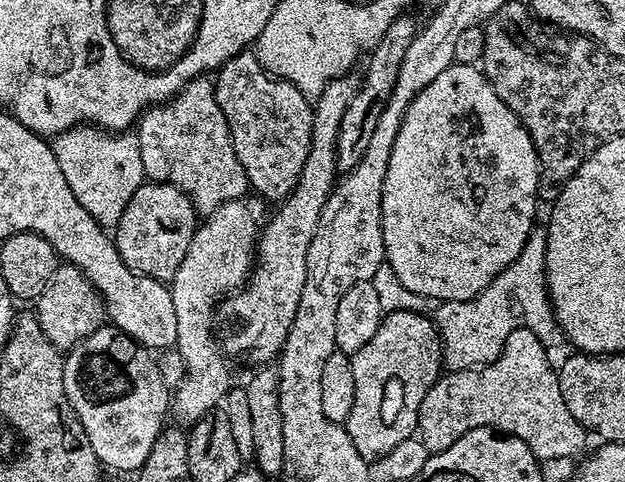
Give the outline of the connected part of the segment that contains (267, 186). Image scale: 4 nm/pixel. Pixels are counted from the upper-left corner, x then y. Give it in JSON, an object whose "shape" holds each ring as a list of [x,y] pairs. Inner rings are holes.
{"shape":[[[246,50],[242,53],[237,53],[228,63],[221,66],[214,77],[215,89],[217,91],[217,103],[224,113],[225,122],[228,123],[229,137],[232,139],[233,151],[236,152],[236,159],[240,161],[240,165],[245,171],[246,181],[251,190],[256,189],[257,196],[260,196],[267,202],[280,203],[284,201],[288,194],[295,189],[296,183],[299,181],[300,172],[303,171],[304,163],[307,162],[308,151],[311,150],[311,135],[312,135],[312,119],[314,118],[313,104],[309,98],[306,98],[294,84],[288,83],[286,80],[279,77],[272,77],[263,66],[259,63],[258,57],[251,50]]]}

